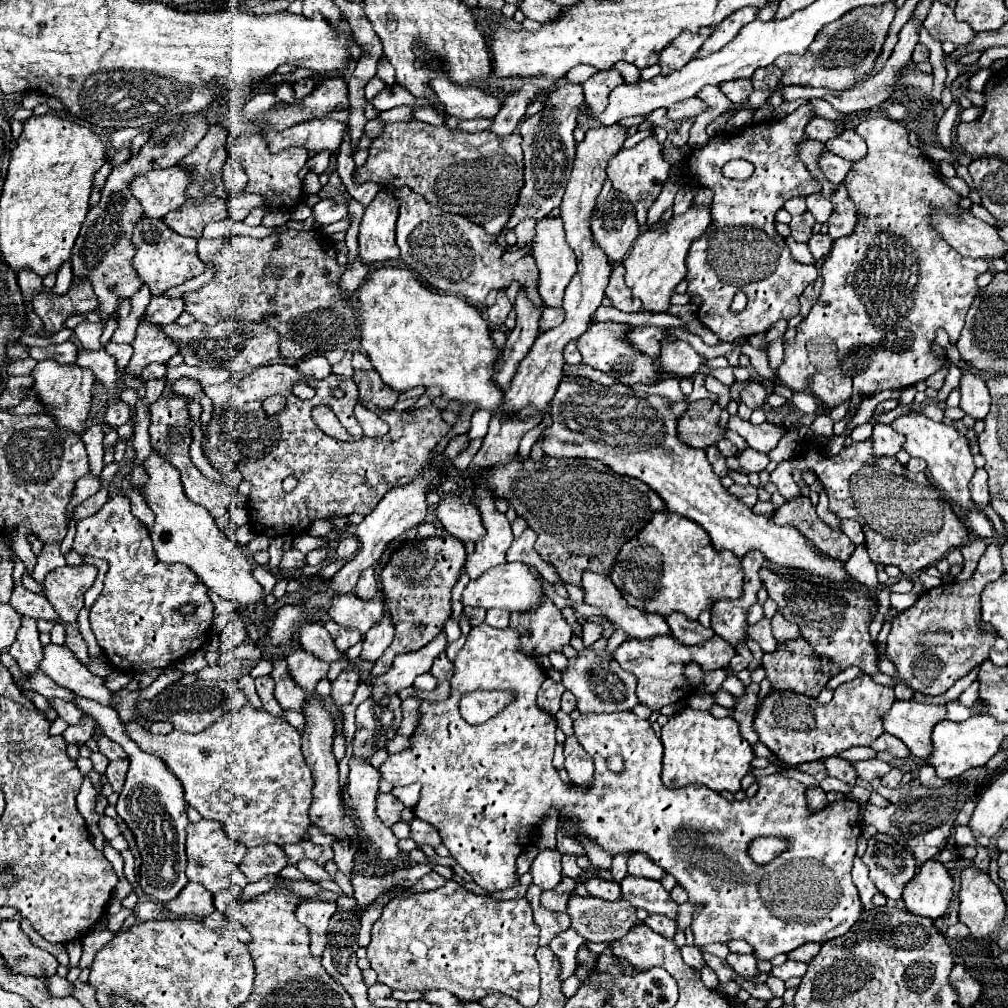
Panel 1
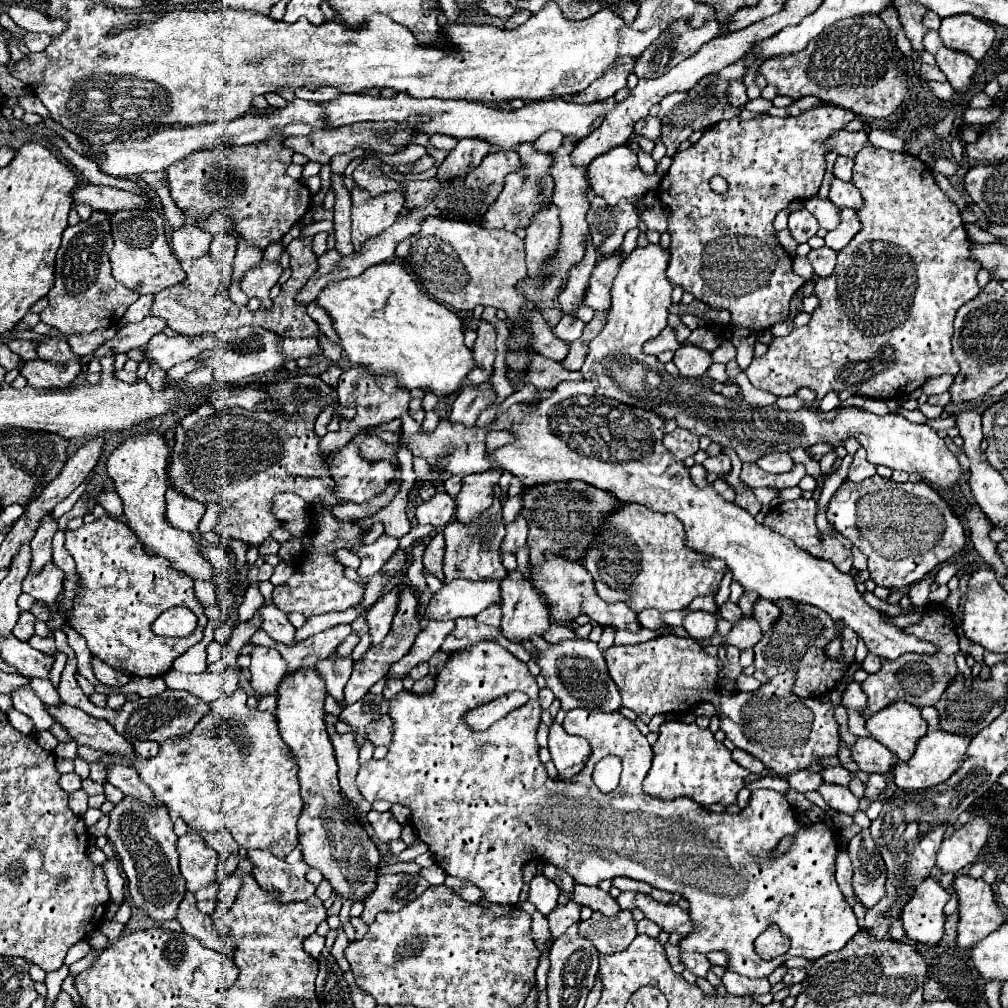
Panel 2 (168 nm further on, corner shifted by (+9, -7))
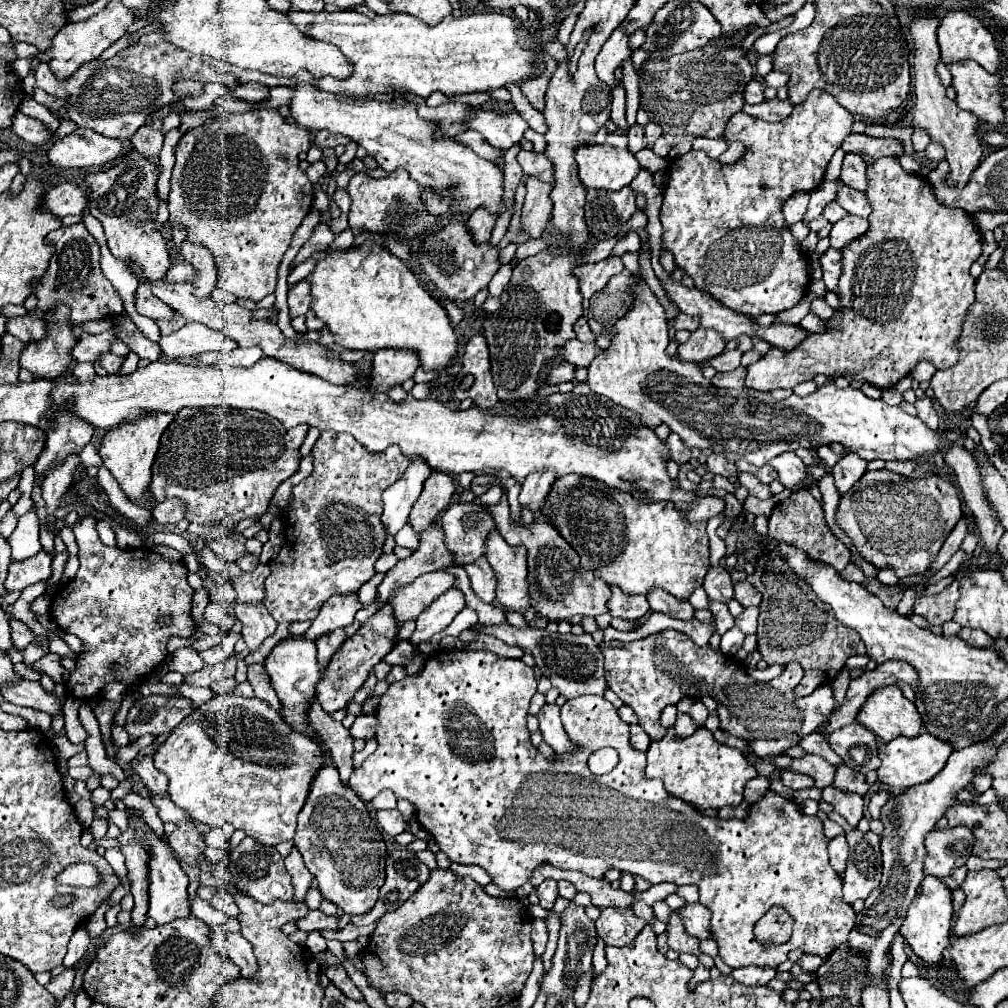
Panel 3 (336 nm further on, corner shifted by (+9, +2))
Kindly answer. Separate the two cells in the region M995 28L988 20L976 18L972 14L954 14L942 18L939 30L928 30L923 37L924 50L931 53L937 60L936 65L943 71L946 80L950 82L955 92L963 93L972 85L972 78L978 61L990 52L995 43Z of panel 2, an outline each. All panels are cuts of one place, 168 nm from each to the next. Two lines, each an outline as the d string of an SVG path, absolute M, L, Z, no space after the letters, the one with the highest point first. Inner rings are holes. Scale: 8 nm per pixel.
M954 14L942 18L938 31L946 47L966 52L976 61L984 59L996 39L991 22L972 14Z
M927 29L923 45L924 50L935 57L936 65L943 71L955 92L963 93L973 85L972 78L978 63L973 56L946 47L937 30Z

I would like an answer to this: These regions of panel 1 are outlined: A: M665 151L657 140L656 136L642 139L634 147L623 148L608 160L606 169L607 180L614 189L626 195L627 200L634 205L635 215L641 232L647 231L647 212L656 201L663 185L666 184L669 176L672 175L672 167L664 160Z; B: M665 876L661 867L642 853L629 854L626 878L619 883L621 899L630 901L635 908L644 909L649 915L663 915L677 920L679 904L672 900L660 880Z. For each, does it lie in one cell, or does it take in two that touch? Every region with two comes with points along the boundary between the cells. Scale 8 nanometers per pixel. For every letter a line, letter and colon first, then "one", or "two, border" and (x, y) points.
A: one
B: two, border (627, 874), (643, 876), (659, 880)

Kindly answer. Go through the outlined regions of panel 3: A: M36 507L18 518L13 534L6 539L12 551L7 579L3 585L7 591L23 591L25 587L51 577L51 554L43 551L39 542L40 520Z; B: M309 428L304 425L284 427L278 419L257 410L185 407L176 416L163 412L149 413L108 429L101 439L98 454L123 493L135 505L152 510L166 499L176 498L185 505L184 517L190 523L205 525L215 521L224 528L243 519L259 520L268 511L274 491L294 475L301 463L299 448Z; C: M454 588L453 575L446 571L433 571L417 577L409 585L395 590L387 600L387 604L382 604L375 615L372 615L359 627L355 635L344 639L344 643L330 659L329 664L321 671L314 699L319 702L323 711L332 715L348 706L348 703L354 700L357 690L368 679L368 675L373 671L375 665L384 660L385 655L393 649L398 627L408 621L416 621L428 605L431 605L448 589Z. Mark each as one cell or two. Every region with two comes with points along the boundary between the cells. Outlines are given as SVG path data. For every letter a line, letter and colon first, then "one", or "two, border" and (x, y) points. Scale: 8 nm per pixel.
A: two, border (42, 550), (20, 560), (11, 560)
B: two, border (174, 416), (160, 435), (159, 444), (150, 466), (148, 483), (150, 508)
C: two, border (387, 605), (392, 608), (392, 617), (398, 626)

